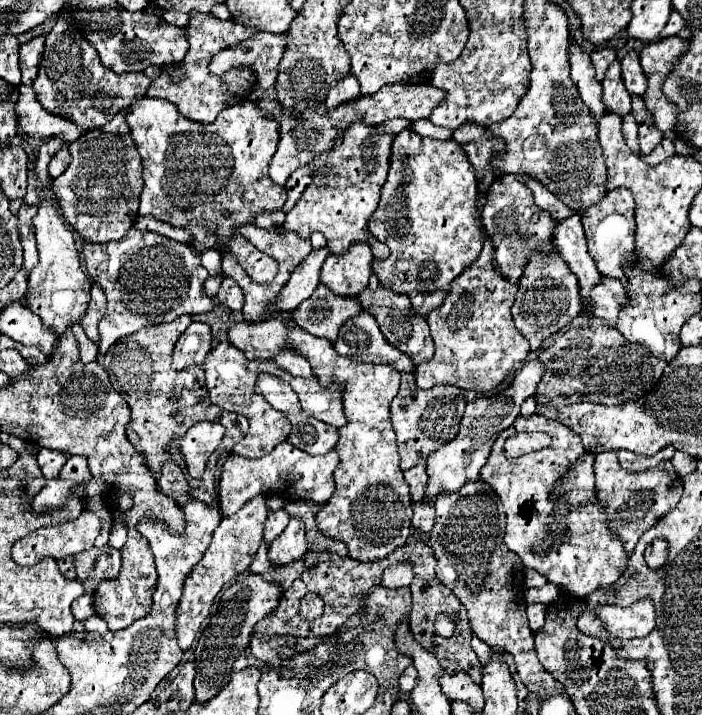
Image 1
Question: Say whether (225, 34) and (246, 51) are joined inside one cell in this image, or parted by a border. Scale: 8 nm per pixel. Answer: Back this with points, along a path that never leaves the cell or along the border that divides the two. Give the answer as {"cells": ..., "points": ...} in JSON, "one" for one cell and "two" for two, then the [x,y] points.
{"cells":"two","points":[[212,59],[223,48],[248,40],[248,37],[256,34],[256,31]]}

